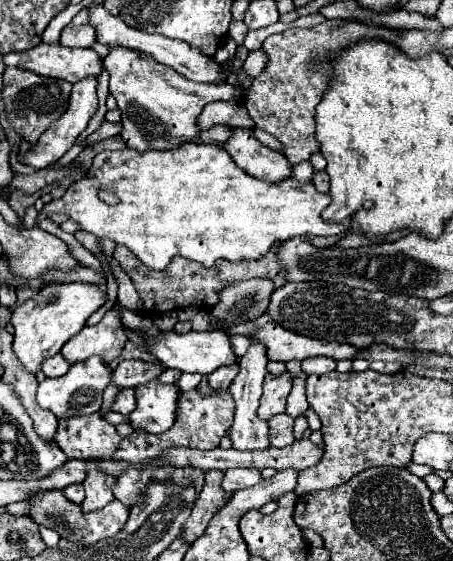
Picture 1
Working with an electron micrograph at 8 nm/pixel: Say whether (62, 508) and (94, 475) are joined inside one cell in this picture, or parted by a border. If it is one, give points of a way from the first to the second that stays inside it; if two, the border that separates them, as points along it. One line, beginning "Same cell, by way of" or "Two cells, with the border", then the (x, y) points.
Two cells, with the border (80, 504), (84, 514), (88, 514), (94, 512), (95, 510), (99, 511), (100, 509), (103, 509), (109, 502), (111, 502), (111, 500), (115, 499)

